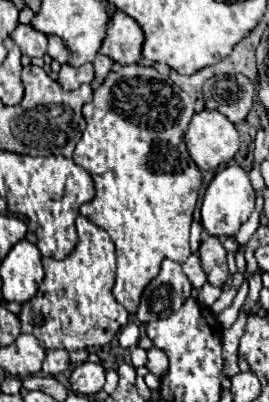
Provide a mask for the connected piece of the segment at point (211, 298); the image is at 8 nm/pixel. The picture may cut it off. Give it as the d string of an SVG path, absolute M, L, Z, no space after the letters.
M204 284L204 288L200 290L200 296L198 296L198 302L204 306L204 308L210 308L214 302L216 302L216 298L220 296L220 288L216 288L216 286L212 286L212 284Z

